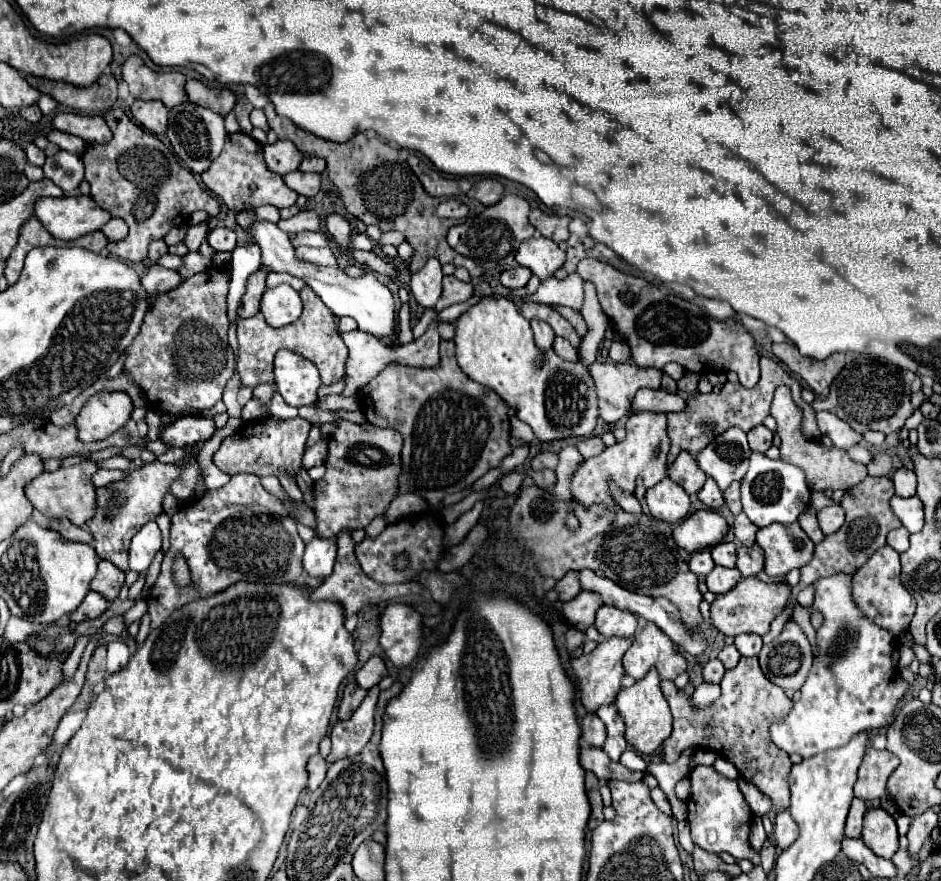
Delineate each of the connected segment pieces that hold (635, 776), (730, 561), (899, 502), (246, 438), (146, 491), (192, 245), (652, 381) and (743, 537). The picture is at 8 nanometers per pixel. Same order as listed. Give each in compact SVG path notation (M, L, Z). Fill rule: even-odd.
M582 747L580 749L580 765L604 781L608 781L608 779L640 781L644 777L642 771L628 771L626 767L612 761L602 749L596 749L596 747Z
M718 543L712 547L712 559L716 565L734 567L736 565L736 545L734 543Z
M892 497L890 501L896 517L902 521L902 525L910 531L910 533L918 533L924 527L924 509L922 509L922 501L918 497Z
M274 415L265 418L246 422L242 424L234 435L226 437L220 445L220 449L212 455L212 461L218 469L222 469L228 475L238 475L238 473L254 473L258 477L280 477L282 473L296 477L300 465L302 465L302 455L304 455L304 445L308 439L310 423L306 419L294 417L294 419L278 419Z
M192 445L188 451L188 457L182 463L144 463L142 467L130 467L128 477L110 483L106 487L96 487L96 513L88 521L88 529L94 535L94 549L100 559L112 561L118 569L128 571L128 549L130 549L130 539L138 531L138 527L146 525L148 521L154 521L162 513L162 499L168 493L172 481L182 473L186 467L188 459L198 457L200 447Z
M206 221L200 223L200 225L192 225L192 227L188 227L188 231L186 231L186 239L184 239L188 251L198 251L198 247L200 247L200 243L202 243L202 239L206 237L208 231L210 231L210 227L208 227Z
M596 361L594 365L590 365L590 373L592 373L592 377L594 377L596 385L598 385L600 417L606 423L616 423L618 419L628 415L628 411L632 407L632 399L634 399L638 389L642 389L642 387L658 389L660 381L662 381L662 371L658 371L658 369L644 369L644 367L638 367L632 361L625 363L613 363L612 361L600 363Z
M744 513L736 515L734 535L736 535L736 539L738 539L740 545L746 545L746 547L754 545L756 543L756 531L758 531L758 527Z

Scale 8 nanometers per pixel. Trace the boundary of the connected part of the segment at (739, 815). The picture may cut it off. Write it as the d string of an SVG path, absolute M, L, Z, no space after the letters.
M696 767L690 775L692 793L688 801L688 825L692 831L692 841L710 853L730 853L734 859L748 859L760 865L760 855L750 847L748 833L752 825L752 811L740 793L734 779L720 775L714 767Z

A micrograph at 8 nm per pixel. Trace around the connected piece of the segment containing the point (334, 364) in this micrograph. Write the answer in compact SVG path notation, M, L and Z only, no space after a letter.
M304 287L300 291L300 299L304 303L304 311L302 311L300 319L296 319L294 323L280 327L280 329L272 329L270 325L266 325L264 317L260 313L256 313L248 319L238 319L236 331L238 331L240 353L238 353L236 367L238 367L240 379L242 379L242 387L256 387L260 383L272 383L272 379L274 379L272 361L274 361L274 355L278 349L290 349L302 357L308 357L318 367L322 385L332 385L342 379L344 361L346 361L346 345L344 345L342 337L336 333L334 313L322 303L322 299L318 299L318 295L310 287Z

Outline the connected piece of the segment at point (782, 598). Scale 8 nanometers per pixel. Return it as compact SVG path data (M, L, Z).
M746 577L730 591L716 595L716 601L710 605L710 623L716 631L726 637L736 637L740 633L756 633L764 635L770 629L772 619L786 607L790 599L788 583L764 583L758 577Z

